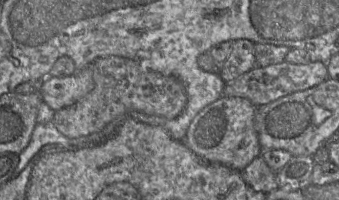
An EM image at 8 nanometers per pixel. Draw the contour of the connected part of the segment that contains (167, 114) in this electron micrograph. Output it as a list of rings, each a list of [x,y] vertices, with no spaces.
[[[120,56],[98,58],[91,68],[95,83],[93,90],[76,103],[54,113],[52,123],[67,138],[76,139],[99,132],[107,132],[108,138],[113,128],[133,112],[174,119],[186,108],[185,86],[174,76],[150,70],[136,60]]]

